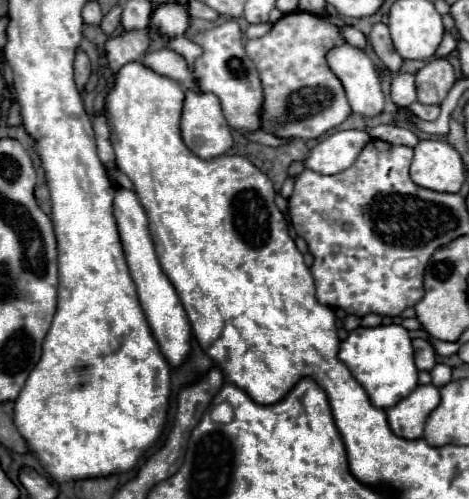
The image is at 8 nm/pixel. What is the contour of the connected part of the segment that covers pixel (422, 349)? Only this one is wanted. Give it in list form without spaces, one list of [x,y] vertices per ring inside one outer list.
[[[415,339],[413,349],[415,349],[417,369],[419,371],[431,371],[435,367],[435,349],[431,347],[431,343],[425,339]]]

